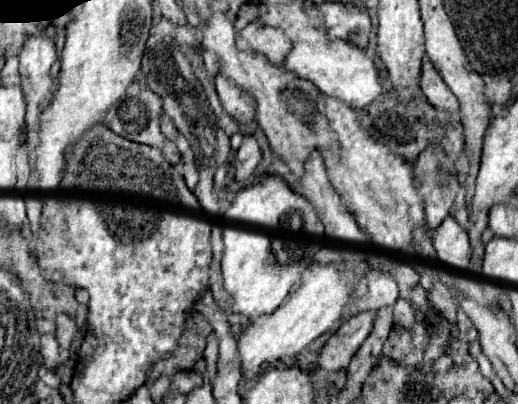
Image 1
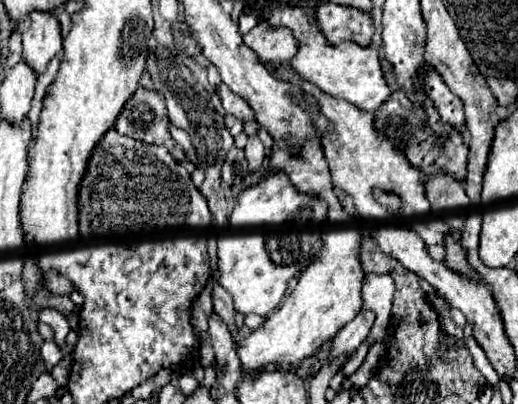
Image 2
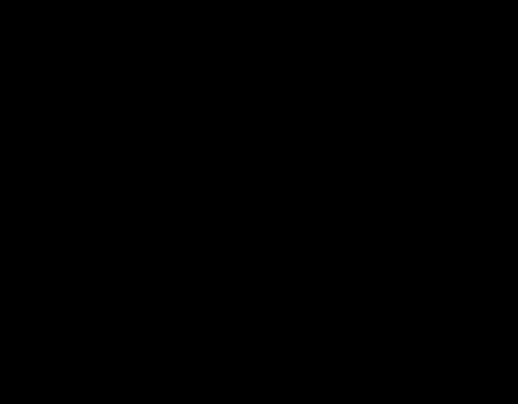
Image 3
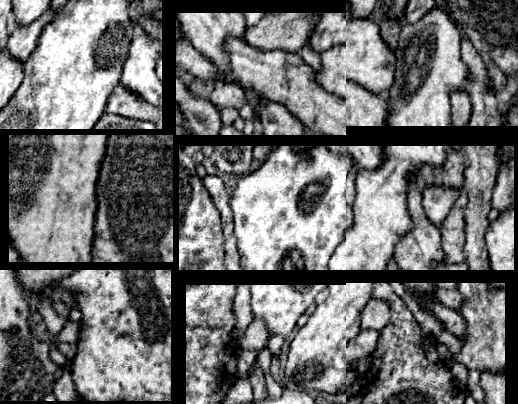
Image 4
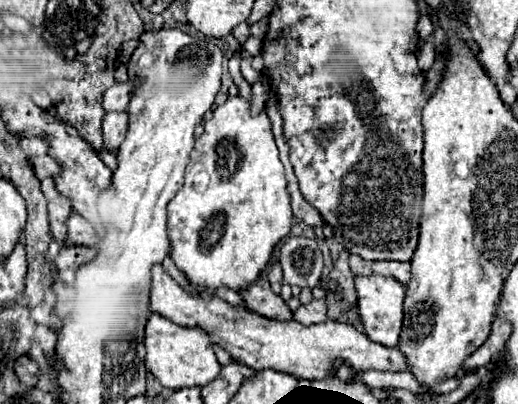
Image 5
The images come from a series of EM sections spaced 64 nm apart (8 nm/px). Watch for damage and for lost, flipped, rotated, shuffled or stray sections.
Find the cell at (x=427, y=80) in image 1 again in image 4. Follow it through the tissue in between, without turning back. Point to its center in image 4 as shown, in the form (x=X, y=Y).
(x=460, y=101)

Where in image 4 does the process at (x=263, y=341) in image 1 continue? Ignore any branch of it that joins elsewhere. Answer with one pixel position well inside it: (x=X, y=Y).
(x=329, y=356)

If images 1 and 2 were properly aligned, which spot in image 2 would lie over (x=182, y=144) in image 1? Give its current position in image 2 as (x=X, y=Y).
(x=187, y=142)

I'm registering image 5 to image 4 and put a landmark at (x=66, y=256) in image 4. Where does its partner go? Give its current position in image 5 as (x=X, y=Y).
(x=450, y=113)

